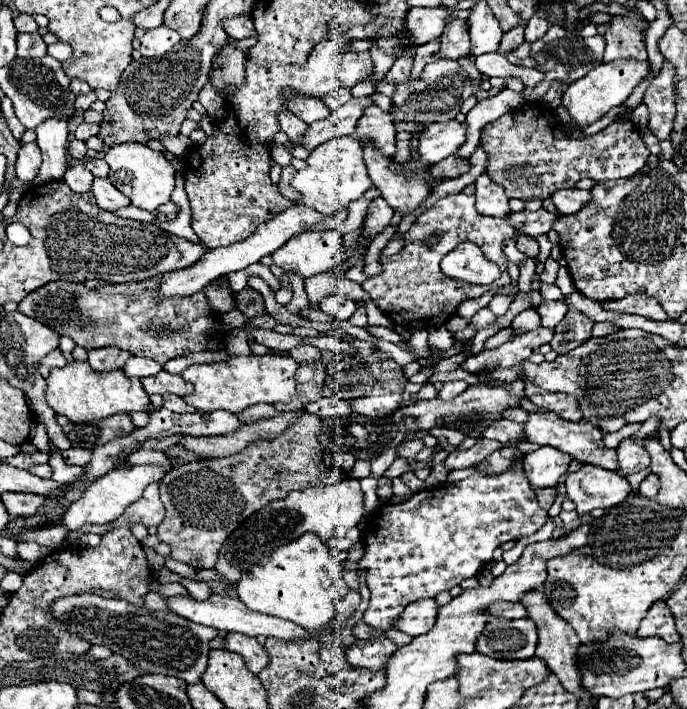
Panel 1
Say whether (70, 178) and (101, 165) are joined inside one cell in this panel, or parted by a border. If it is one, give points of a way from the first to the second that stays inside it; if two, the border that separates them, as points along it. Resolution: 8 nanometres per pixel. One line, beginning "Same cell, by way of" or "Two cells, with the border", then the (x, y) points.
Two cells, with the border (83, 162), (85, 163), (85, 166), (93, 173), (94, 177)

